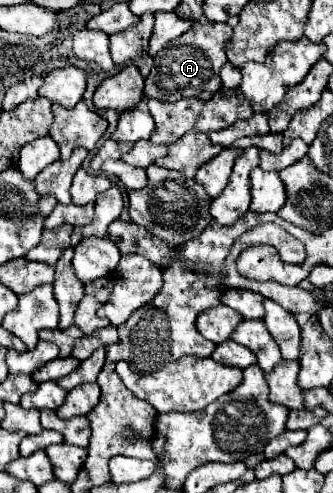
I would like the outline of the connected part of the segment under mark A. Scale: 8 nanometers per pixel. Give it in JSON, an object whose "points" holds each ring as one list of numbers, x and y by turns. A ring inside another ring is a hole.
{"points":[[204,16,194,22,194,26,180,38,172,40,154,56,154,66,144,84,144,96,162,102,176,102,182,98,198,98,204,90,218,92,222,88,220,68,226,64,224,42,232,36,230,24,216,24]]}

